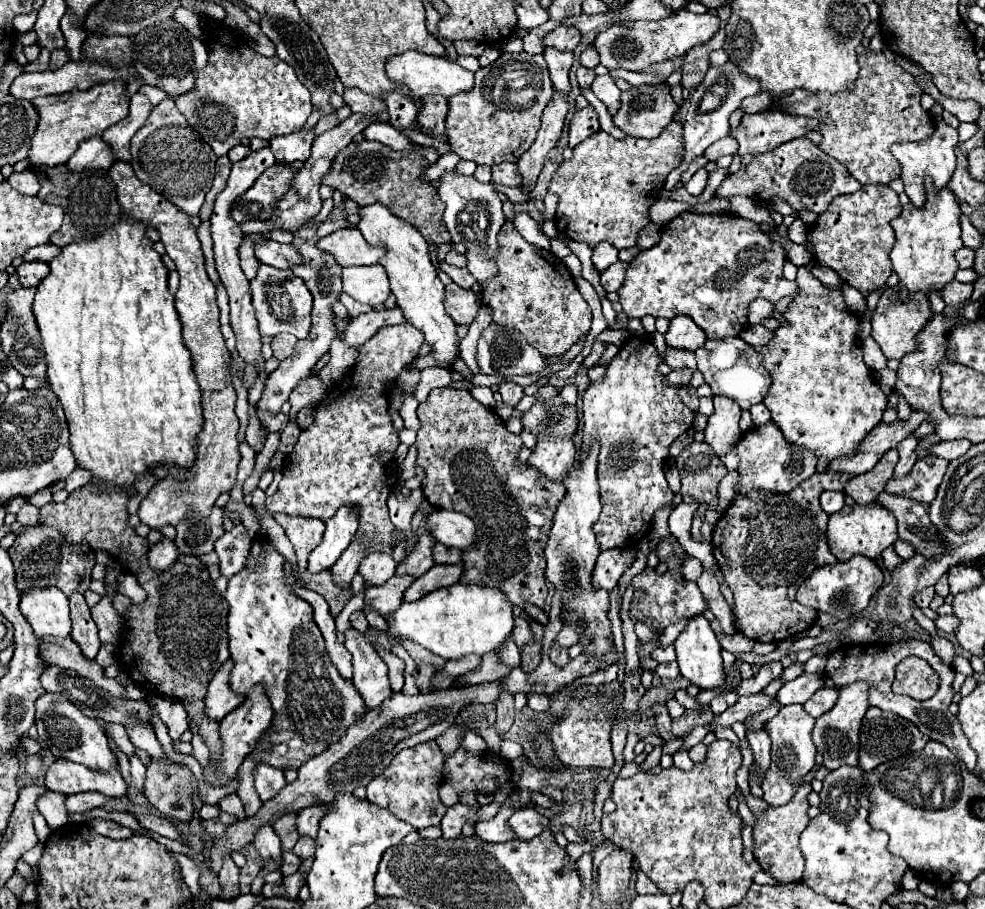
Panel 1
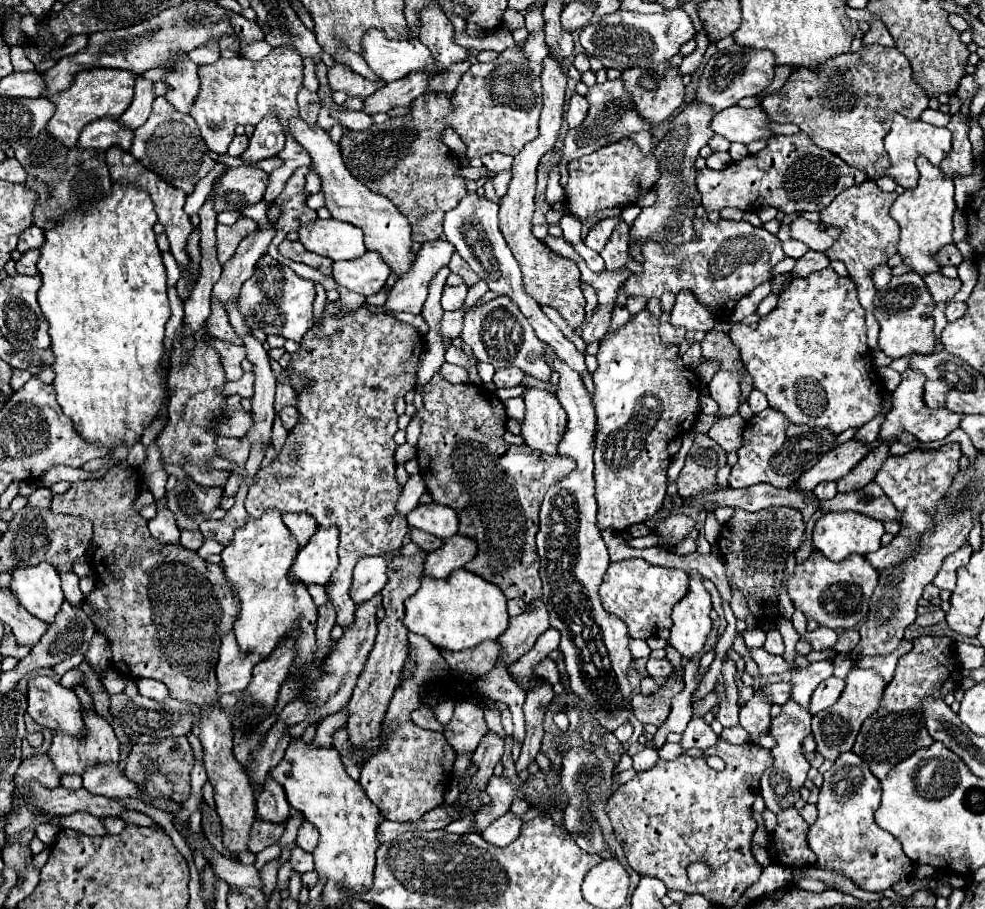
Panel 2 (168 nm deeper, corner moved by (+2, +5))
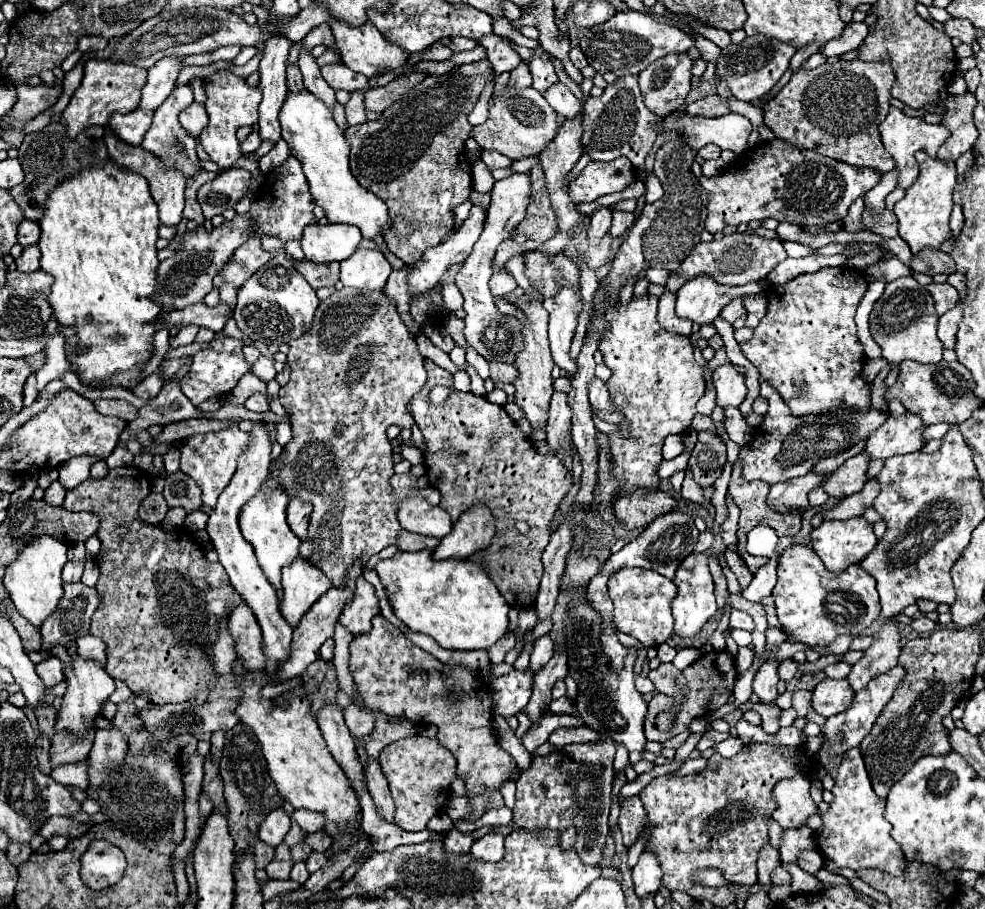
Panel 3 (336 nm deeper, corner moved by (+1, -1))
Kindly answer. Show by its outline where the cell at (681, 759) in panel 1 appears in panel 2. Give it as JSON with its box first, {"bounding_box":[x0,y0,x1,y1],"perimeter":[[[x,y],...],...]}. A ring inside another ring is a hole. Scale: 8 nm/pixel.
{"bounding_box":[681,715,719,749],"perimeter":[[[695,715],[691,719],[691,723],[687,725],[685,733],[683,733],[683,741],[681,741],[681,747],[683,749],[691,749],[691,747],[699,747],[699,749],[709,749],[709,747],[715,747],[719,741],[719,735],[713,733],[711,725],[705,723],[703,715]]]}

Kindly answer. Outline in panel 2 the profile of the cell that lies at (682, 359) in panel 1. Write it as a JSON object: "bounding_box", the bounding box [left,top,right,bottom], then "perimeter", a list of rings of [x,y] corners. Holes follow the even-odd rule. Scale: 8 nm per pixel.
{"bounding_box":[659,311,685,345],"perimeter":[[[663,311],[661,313],[661,317],[659,317],[659,337],[661,337],[661,341],[663,343],[667,343],[667,345],[671,345],[671,343],[683,343],[683,339],[685,339],[685,329],[681,327],[681,329],[677,329],[677,327],[673,327],[671,323],[669,323],[669,313],[667,311]]]}

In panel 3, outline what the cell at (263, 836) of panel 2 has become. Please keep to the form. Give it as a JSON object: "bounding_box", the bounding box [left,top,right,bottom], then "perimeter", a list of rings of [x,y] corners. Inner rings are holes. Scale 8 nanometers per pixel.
{"bounding_box":[254,841,274,869],"perimeter":[[[256,841],[256,845],[254,845],[254,859],[256,859],[256,867],[264,869],[264,867],[272,861],[272,857],[274,857],[274,847],[268,845],[268,843],[264,843],[264,841]]]}

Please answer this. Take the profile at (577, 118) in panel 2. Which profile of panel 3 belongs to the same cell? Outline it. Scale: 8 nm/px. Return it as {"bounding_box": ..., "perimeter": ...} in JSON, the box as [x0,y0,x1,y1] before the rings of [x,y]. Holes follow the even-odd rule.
{"bounding_box":[544,83,582,119],"perimeter":[[[562,83],[552,85],[552,87],[544,93],[544,97],[546,97],[546,101],[552,105],[552,109],[554,109],[558,115],[566,117],[566,119],[574,119],[574,117],[578,117],[578,115],[582,113],[582,103],[580,103],[580,101],[572,95],[572,91],[570,91],[566,85],[562,85]]]}

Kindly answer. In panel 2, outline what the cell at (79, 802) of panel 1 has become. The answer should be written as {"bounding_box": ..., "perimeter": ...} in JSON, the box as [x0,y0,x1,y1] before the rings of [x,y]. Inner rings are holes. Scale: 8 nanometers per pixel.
{"bounding_box":[81,763,143,799],"perimeter":[[[101,763],[101,767],[91,767],[81,777],[83,777],[83,787],[93,795],[103,795],[113,799],[119,797],[143,799],[137,791],[137,785],[127,779],[121,767],[109,767],[109,763]]]}

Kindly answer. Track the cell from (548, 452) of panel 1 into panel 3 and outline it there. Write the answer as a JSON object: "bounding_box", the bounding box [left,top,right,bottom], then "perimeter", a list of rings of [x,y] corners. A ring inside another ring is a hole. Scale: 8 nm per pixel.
{"bounding_box":[514,295,552,431],"perimeter":[[[522,295],[514,301],[514,305],[518,305],[524,313],[526,313],[526,319],[528,319],[528,325],[524,325],[524,351],[518,353],[518,381],[514,381],[514,387],[516,387],[516,393],[514,393],[514,403],[524,411],[524,417],[530,421],[532,429],[534,431],[540,431],[540,429],[546,429],[548,425],[548,409],[550,409],[550,397],[552,397],[552,357],[550,357],[550,347],[548,347],[548,317],[546,317],[546,309],[542,307],[542,303]]]}

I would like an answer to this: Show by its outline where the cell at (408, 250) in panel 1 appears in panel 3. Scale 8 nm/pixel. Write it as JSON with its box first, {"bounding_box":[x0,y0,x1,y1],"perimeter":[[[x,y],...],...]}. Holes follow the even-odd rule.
{"bounding_box":[280,93,392,241],"perimeter":[[[288,93],[282,111],[280,111],[282,139],[288,143],[290,153],[302,163],[306,179],[310,183],[310,193],[326,211],[330,223],[346,223],[356,225],[362,231],[362,237],[374,241],[376,237],[384,237],[386,231],[392,229],[392,221],[388,215],[386,203],[382,203],[374,193],[366,191],[350,173],[348,167],[348,143],[330,117],[330,111],[322,101],[318,101],[312,93]]]}

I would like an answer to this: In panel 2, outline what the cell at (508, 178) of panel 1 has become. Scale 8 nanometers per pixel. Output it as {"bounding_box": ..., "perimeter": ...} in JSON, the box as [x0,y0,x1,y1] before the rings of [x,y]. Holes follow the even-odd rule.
{"bounding_box":[481,153,513,173],"perimeter":[[[493,153],[493,155],[483,155],[481,161],[483,161],[483,165],[485,165],[491,173],[501,173],[501,171],[505,171],[505,169],[511,169],[513,157],[503,155],[503,153]]]}

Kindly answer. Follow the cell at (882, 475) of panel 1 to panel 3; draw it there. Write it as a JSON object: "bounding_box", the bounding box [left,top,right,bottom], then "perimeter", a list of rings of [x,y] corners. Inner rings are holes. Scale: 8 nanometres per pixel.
{"bounding_box":[822,453,870,499],"perimeter":[[[860,453],[848,459],[834,473],[830,473],[828,481],[822,487],[826,487],[826,493],[830,493],[830,497],[836,497],[836,499],[854,495],[862,491],[864,483],[868,481],[868,465],[870,465],[870,455]]]}

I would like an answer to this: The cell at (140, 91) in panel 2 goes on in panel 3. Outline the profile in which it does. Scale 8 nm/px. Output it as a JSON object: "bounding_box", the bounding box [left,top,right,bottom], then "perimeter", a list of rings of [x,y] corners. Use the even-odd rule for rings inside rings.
{"bounding_box":[140,57,182,113],"perimeter":[[[164,57],[162,61],[158,61],[158,65],[148,69],[148,79],[146,85],[142,87],[142,99],[140,99],[142,111],[152,113],[166,101],[180,73],[180,61],[182,59],[178,57]]]}

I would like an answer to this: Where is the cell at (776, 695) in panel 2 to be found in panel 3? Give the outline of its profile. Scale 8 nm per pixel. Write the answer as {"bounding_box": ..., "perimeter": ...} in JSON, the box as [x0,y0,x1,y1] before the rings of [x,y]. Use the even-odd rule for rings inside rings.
{"bounding_box":[792,689,812,717],"perimeter":[[[798,689],[798,691],[792,693],[792,707],[796,709],[798,717],[806,717],[810,699],[812,699],[812,693],[810,693],[810,691],[802,691],[802,689]]]}

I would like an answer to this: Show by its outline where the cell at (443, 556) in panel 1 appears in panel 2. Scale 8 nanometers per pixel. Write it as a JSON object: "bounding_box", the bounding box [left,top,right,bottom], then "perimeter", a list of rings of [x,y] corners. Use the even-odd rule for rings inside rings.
{"bounding_box":[411,529,443,553],"perimeter":[[[411,529],[411,541],[415,541],[427,553],[435,551],[435,549],[439,549],[443,545],[443,539],[437,539],[435,535],[429,535],[429,533],[421,531],[421,529]]]}

